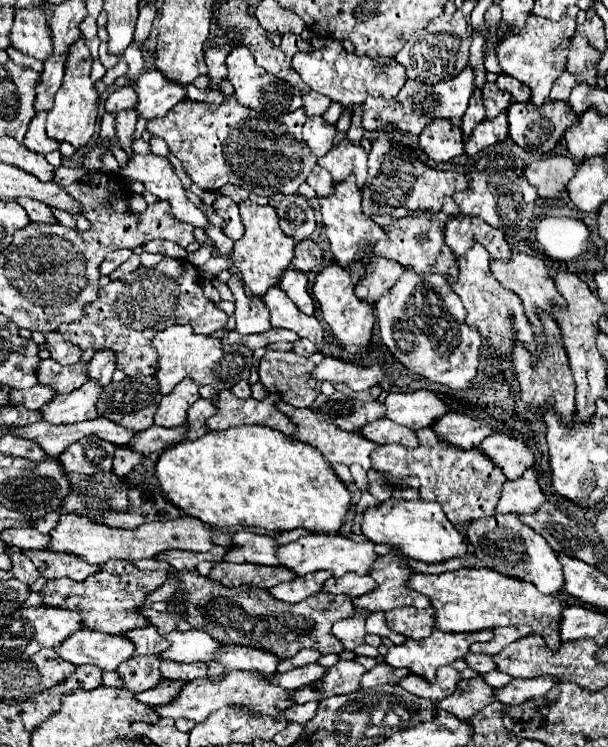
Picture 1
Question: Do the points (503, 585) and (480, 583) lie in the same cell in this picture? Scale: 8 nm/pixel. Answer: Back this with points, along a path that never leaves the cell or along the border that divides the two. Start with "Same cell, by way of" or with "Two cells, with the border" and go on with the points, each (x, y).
Same cell, by way of (491, 588)

